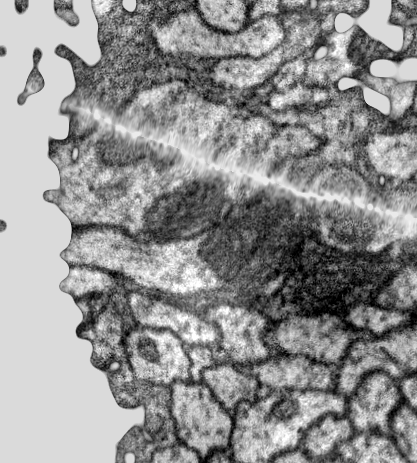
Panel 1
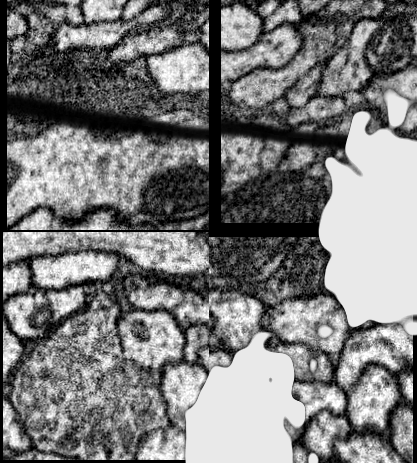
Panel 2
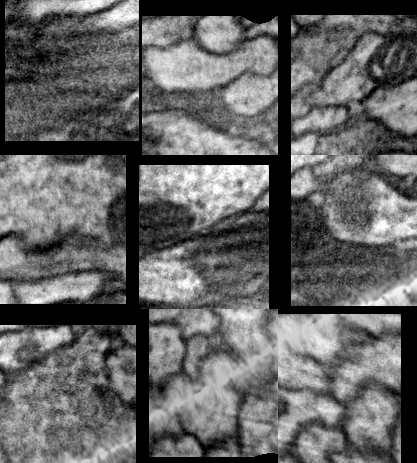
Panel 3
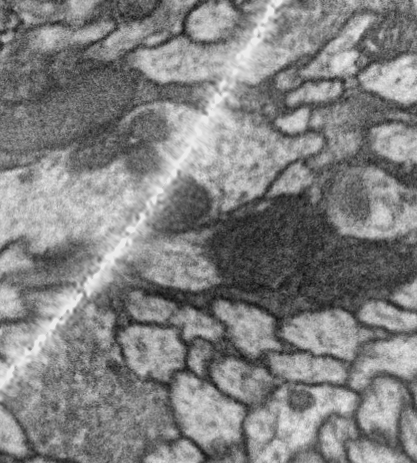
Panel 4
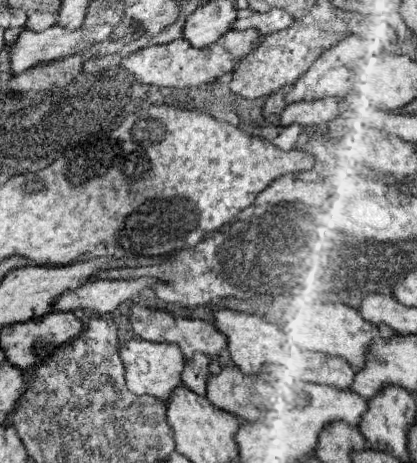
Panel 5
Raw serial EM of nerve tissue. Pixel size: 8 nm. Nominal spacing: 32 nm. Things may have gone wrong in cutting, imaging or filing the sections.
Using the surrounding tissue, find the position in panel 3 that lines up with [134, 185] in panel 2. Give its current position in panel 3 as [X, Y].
[102, 204]

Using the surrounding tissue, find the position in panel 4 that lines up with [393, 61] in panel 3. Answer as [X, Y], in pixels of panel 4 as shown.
[387, 37]

